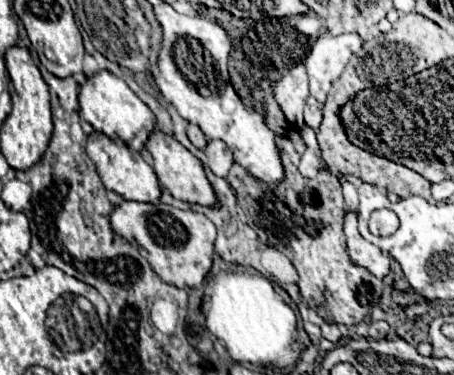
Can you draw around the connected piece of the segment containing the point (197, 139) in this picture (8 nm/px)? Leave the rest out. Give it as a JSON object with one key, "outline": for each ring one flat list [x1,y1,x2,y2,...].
{"outline":[[189,123,187,128,187,136,192,144,197,148,203,150,206,147,207,138,197,125]]}

